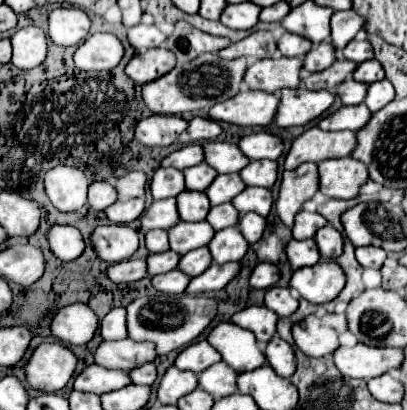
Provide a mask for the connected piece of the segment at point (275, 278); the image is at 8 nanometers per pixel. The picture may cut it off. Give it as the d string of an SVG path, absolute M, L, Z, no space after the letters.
M259 264L253 272L251 272L251 278L249 278L249 284L253 288L271 288L279 282L281 274L279 274L279 268L275 264Z

